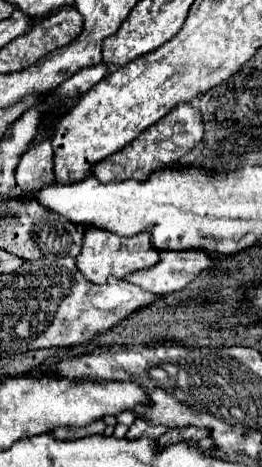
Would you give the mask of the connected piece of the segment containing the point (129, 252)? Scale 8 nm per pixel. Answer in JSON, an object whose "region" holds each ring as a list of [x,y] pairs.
{"region":[[[90,226],[84,232],[84,244],[82,244],[82,252],[76,258],[76,266],[82,272],[82,276],[86,276],[88,282],[106,284],[106,278],[110,278],[110,276],[124,278],[130,272],[154,266],[158,260],[160,260],[160,254],[152,246],[148,232],[140,232],[136,236],[122,238],[122,236],[116,236],[116,234],[108,232],[108,230]]]}

